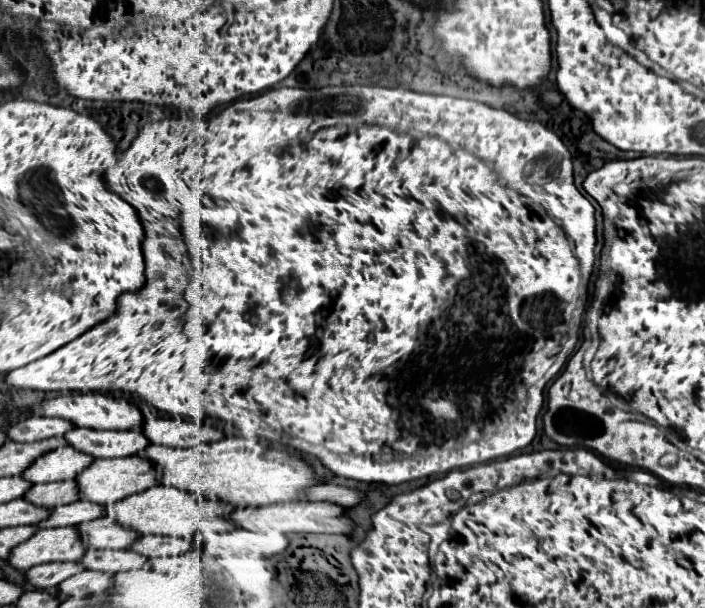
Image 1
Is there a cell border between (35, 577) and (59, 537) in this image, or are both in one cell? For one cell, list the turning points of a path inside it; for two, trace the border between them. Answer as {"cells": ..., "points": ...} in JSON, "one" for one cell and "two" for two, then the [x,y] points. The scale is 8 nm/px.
{"cells":"two","points":[[24,571],[29,570],[34,566],[39,566],[40,564],[49,564],[50,562],[74,563],[78,561]]}

